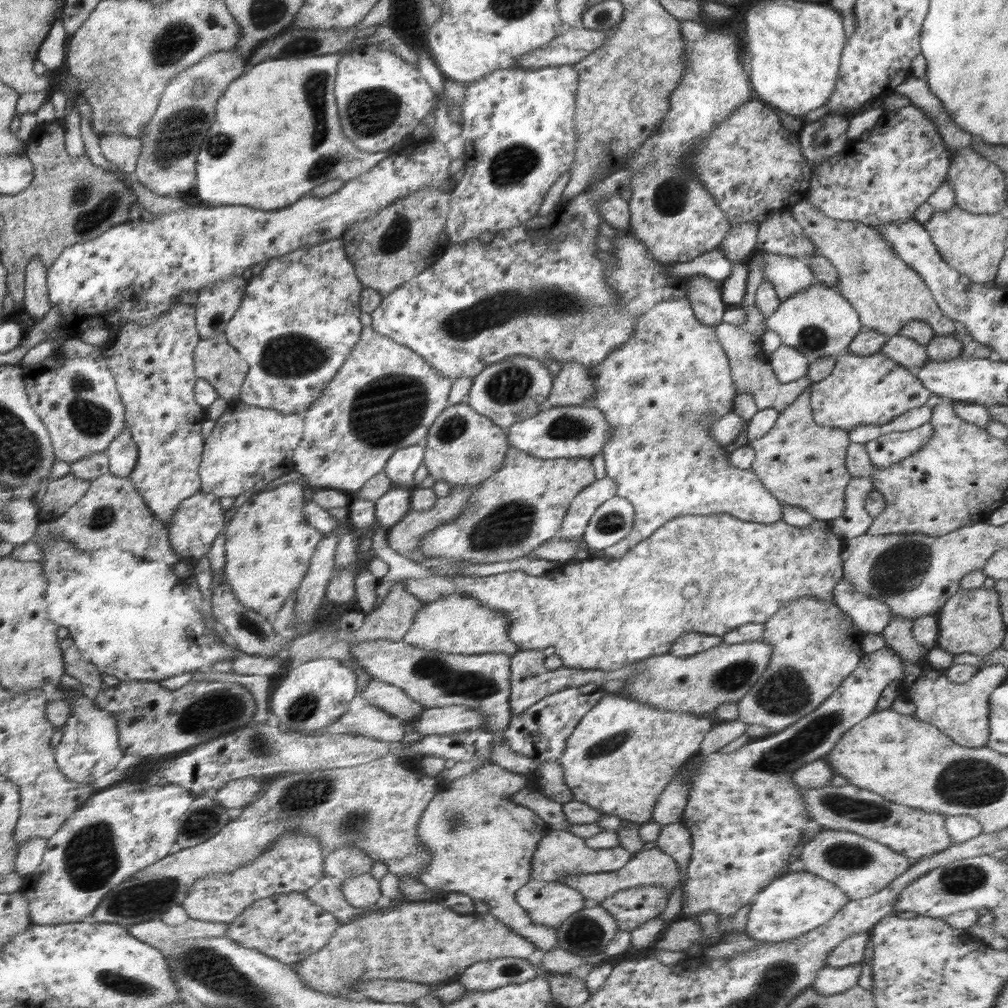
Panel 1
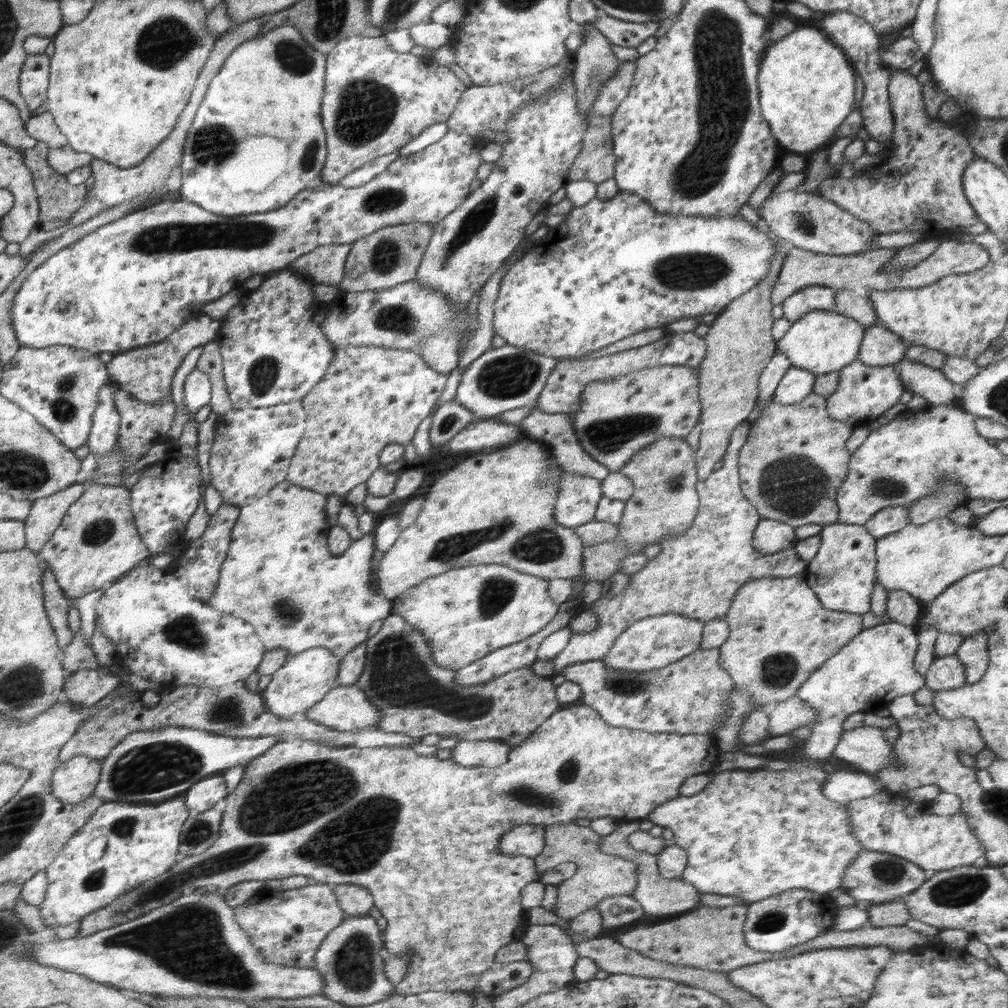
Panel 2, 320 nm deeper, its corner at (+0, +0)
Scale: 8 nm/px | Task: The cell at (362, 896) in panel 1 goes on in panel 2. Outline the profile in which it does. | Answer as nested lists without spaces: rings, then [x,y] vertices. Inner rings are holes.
[[[370,915],[345,917],[318,947],[315,968],[324,978],[321,995],[352,1007],[364,1007],[386,1000],[395,992],[395,983],[386,978],[385,960],[380,956],[383,947],[382,931],[377,920]]]

